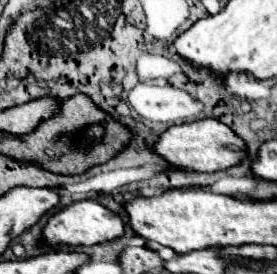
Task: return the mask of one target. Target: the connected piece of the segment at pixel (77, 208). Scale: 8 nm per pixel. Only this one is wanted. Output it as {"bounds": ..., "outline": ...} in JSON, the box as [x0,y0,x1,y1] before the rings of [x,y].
{"bounds":[43,200,125,246],"outline":[[[79,200],[79,202],[71,204],[71,206],[63,208],[55,216],[51,216],[51,220],[47,222],[47,226],[43,230],[43,238],[45,238],[45,242],[49,246],[55,246],[55,244],[91,246],[91,244],[111,242],[115,238],[121,238],[123,230],[125,230],[125,224],[123,224],[119,214],[111,212],[103,204],[99,204],[97,200]]]}

